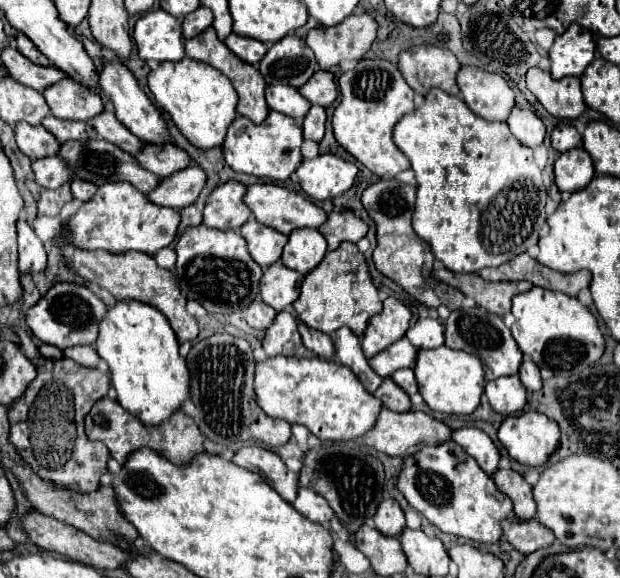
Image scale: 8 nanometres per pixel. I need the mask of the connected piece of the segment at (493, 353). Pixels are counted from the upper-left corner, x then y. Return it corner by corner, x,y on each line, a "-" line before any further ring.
483,308
453,310
445,322
445,346
455,348
455,350
465,350
465,352
479,356
479,360
483,362
487,380
517,374
521,366
521,350
517,342
513,340
511,330
503,324
503,320
499,320
497,316
491,316

